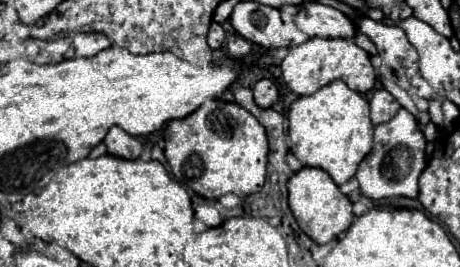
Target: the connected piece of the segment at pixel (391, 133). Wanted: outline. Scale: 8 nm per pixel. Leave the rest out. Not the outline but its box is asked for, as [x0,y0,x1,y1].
[355,108,426,201]

